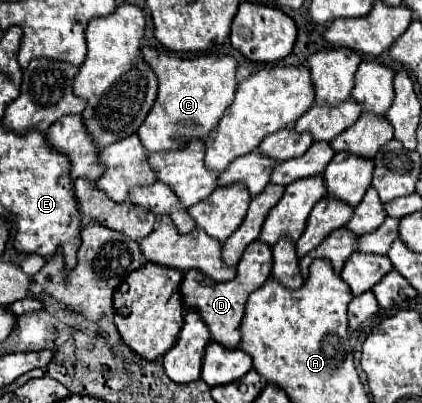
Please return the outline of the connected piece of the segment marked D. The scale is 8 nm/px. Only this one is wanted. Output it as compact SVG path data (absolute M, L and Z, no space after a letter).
M256 240L244 250L242 260L238 262L238 274L230 282L212 282L208 276L200 274L200 270L188 270L182 284L184 304L186 308L196 308L200 312L202 320L210 328L212 340L220 342L222 346L236 348L240 342L240 322L244 318L244 306L248 294L260 288L268 280L270 270L272 270L272 246Z

